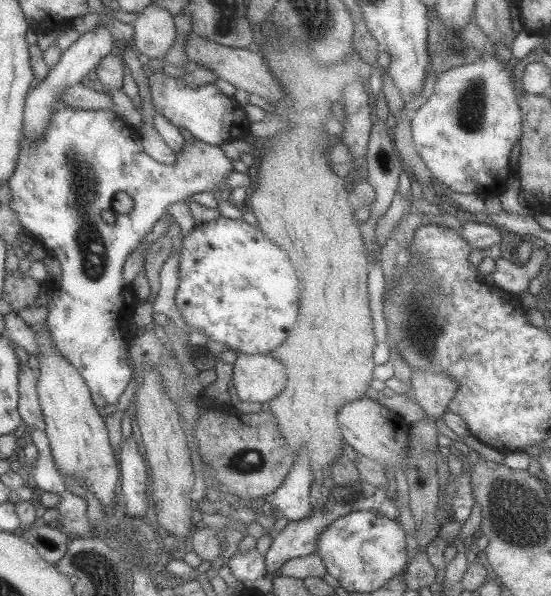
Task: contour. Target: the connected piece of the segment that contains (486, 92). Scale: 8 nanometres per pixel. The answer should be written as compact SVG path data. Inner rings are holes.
M492 45L476 61L436 75L432 94L418 107L411 119L413 145L432 178L456 193L476 193L484 199L499 198L509 189L508 178L515 175L509 166L510 152L522 133L522 116L516 101L518 91L510 78L511 71L494 56Z

